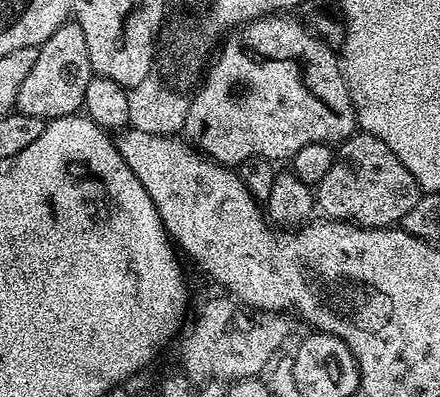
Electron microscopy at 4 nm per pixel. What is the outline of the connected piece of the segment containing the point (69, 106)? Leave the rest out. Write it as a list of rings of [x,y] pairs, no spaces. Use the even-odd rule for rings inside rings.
[[[68,19],[52,35],[52,39],[37,46],[36,64],[28,71],[28,79],[20,83],[20,93],[16,95],[17,112],[24,115],[36,115],[40,120],[48,122],[56,117],[71,118],[84,106],[84,91],[88,91],[88,83],[92,76],[88,43],[84,40],[84,31],[80,31],[77,21]]]

